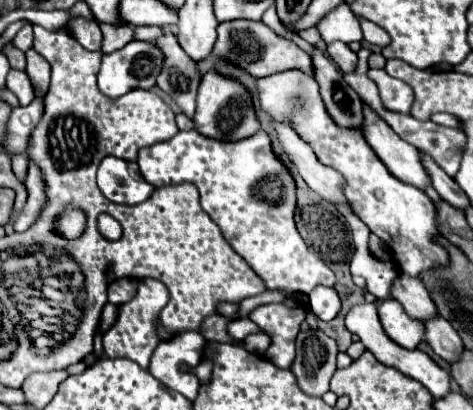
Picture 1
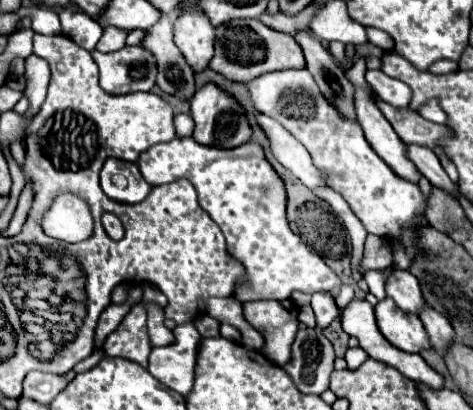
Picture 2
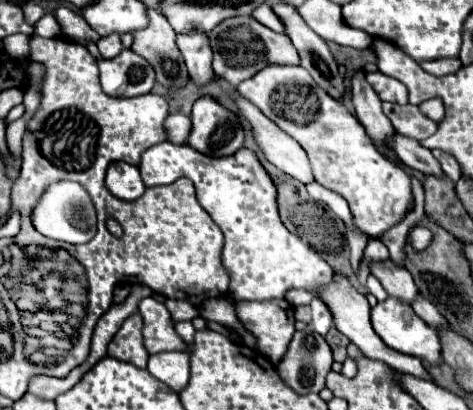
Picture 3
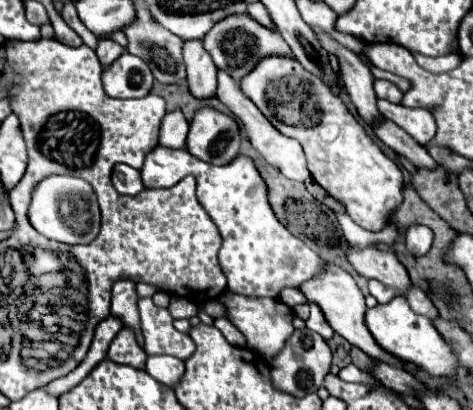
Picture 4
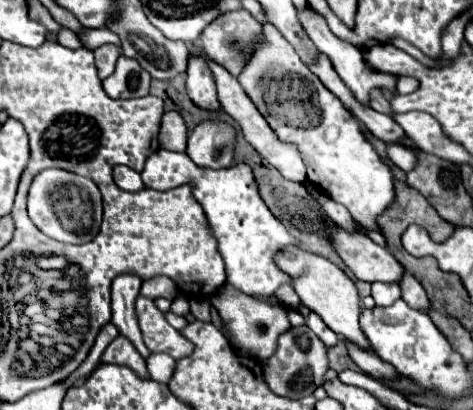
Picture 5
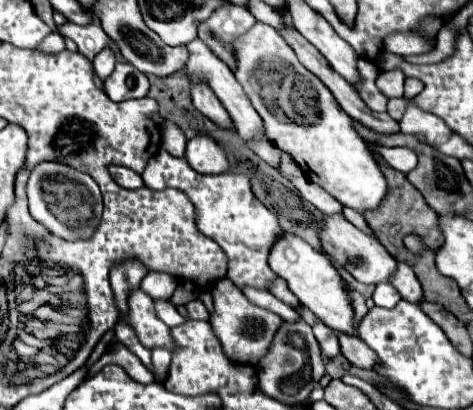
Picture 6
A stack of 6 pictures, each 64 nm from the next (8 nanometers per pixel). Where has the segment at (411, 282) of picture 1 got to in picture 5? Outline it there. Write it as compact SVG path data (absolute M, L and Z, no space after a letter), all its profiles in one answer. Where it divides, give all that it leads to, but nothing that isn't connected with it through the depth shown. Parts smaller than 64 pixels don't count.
M338 228L332 236L332 244L358 280L400 284L404 266L400 266L388 248L374 244L368 236L348 234Z

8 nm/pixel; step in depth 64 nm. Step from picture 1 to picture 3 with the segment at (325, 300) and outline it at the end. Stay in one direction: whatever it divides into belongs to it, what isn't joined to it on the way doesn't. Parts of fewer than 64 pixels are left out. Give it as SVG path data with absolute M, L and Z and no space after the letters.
M318 294L312 298L310 306L312 306L312 330L324 336L332 326L332 314L328 312L328 306L324 304L324 300L320 300Z

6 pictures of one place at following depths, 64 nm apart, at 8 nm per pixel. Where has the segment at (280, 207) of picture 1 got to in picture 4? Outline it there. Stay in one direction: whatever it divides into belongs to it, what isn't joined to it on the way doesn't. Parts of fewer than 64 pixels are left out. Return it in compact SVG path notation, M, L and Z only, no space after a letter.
M156 146L152 152L146 154L146 162L142 166L142 182L146 188L170 188L176 182L180 182L186 176L196 178L196 196L198 202L204 206L212 222L218 226L222 234L222 248L220 248L220 266L222 272L228 278L228 290L234 294L242 294L248 298L278 298L278 294L292 286L298 288L306 280L318 276L324 272L324 262L316 252L312 252L308 246L304 246L302 240L292 236L276 218L272 212L272 206L268 204L268 188L264 184L264 178L256 170L256 164L252 164L252 158L248 156L236 156L232 162L224 166L214 166L208 164L196 156L192 156L186 148L166 148L166 146Z

